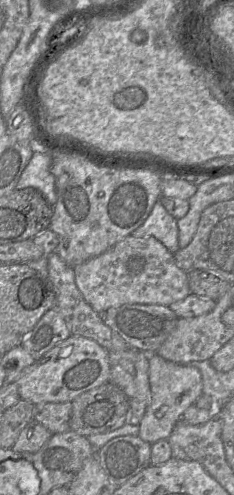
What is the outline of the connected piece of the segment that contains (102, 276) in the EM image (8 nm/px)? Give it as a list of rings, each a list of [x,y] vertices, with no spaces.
[[[129,235],[102,254],[76,265],[73,270],[76,286],[99,314],[125,304],[169,306],[191,294],[187,272],[176,265],[173,254],[154,237]]]

